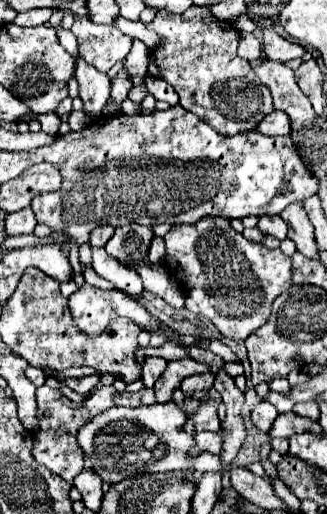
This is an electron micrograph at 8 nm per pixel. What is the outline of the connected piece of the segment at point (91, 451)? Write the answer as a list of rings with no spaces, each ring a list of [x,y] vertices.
[[[172,400],[140,408],[108,408],[80,428],[78,446],[82,448],[84,456],[90,458],[92,468],[102,478],[102,482],[110,484],[138,474],[156,474],[186,468],[196,468],[198,472],[222,470],[216,456],[198,456],[196,462],[190,462],[186,458],[186,452],[194,444],[192,436],[183,430],[187,417],[186,412]]]

